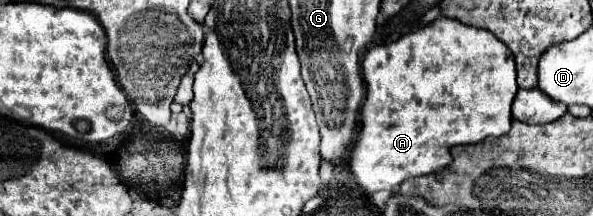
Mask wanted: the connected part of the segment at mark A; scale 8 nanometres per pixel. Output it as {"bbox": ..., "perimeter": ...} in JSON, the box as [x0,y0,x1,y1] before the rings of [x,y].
{"bbox":[350,17,518,193],"perimeter":[[[438,17],[402,39],[372,47],[362,61],[366,97],[360,109],[358,137],[350,147],[350,171],[366,193],[394,191],[412,177],[434,173],[450,165],[450,147],[478,143],[486,137],[500,137],[512,125],[512,99],[518,91],[514,57],[502,41],[486,29],[464,25],[456,19]]]}

